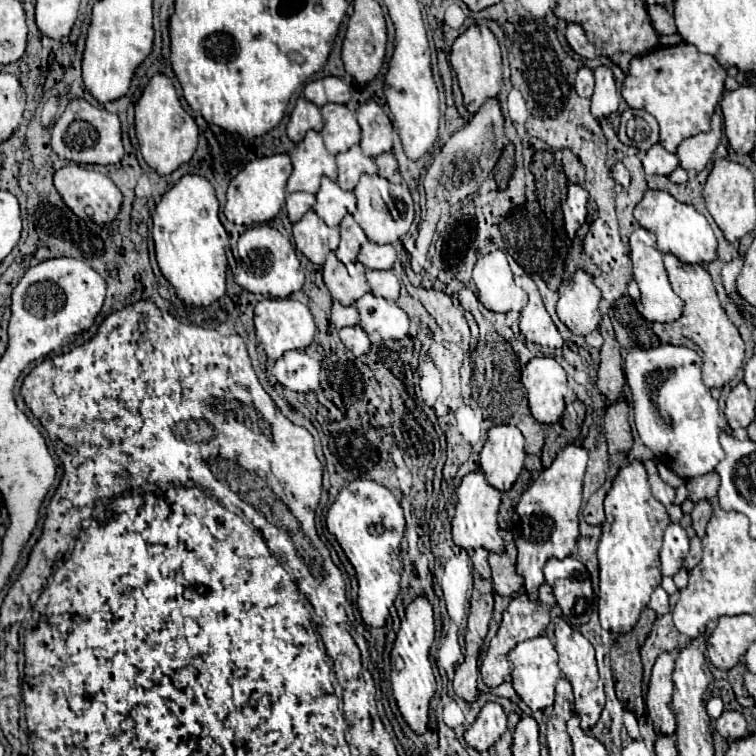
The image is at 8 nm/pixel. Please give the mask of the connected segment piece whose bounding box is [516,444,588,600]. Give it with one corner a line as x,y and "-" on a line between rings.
568,444
562,448
540,478
522,494
516,512
522,520
522,534
516,538
518,562
516,572
524,576
524,588
530,600
538,600
538,588
544,584
542,568
550,558
566,558
574,552
578,540
578,512
582,504
582,478
586,472
588,452
582,446

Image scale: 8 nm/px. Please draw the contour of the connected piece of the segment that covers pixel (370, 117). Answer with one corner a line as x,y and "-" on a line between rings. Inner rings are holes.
374,100
362,104
356,118
362,128
360,148
364,150
366,156
374,158
382,152
392,150
392,132
394,132
392,122

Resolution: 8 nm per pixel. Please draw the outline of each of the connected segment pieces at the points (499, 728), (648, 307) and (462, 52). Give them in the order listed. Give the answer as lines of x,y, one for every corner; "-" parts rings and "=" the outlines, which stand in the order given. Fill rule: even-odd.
488,702
478,714
476,722
466,730
464,738
468,746
472,746
474,750
486,752
492,744
500,740
506,728
508,728
508,720
506,720
504,708
496,702
=
636,228
630,236
630,258
634,266
634,280
640,286
640,302
642,302
642,316
648,322
674,322
682,314
682,298
672,290
668,282
668,274
662,264
662,252
656,248
656,236
644,228
=
472,24
466,32
462,32
452,44
450,64
456,72
460,90
464,94
464,104
470,114
474,114
488,98
498,96
502,86
502,56
500,56
498,40
490,28

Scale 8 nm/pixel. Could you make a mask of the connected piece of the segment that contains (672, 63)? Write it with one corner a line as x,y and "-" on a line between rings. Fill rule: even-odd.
692,44
660,46
646,56
638,56
630,64
630,72
622,84
622,98
630,108
650,112
660,124
660,144
668,152
676,152
682,140
710,130
710,118
720,102
726,80
722,68
712,56
698,52

